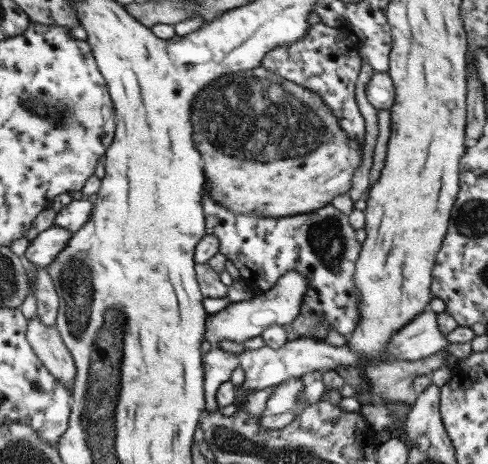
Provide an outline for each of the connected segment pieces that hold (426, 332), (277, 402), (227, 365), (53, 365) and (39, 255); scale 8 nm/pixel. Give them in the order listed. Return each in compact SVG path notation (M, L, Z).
M429 309L409 320L403 327L385 346L385 351L391 358L412 361L443 349L456 359L460 359L472 352L470 341L447 342L437 327L435 313Z
M297 377L297 386L277 386L275 394L271 394L267 400L265 413L285 414L295 412L295 415L303 414L307 408L307 401L299 401L305 393L305 384Z
M212 348L204 355L205 367L205 413L218 409L220 404L217 400L219 387L229 380L231 374L241 367L238 354L225 351L220 348Z
M35 315L29 320L28 342L49 372L73 392L73 381L77 379L77 364L72 352L64 344L57 325L45 325L41 317Z
M59 225L51 226L31 240L24 256L37 267L48 267L67 248L73 234L73 231Z

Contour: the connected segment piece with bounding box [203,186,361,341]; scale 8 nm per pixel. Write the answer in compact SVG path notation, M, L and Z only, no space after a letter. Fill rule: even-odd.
M206 186L203 204L208 234L221 240L220 252L233 262L253 293L269 292L289 270L297 269L305 275L307 290L303 308L292 324L299 337L311 338L308 333L316 330L318 341L323 341L328 326L344 337L354 330L361 294L357 292L353 275L361 244L355 238L355 229L348 223L347 215L331 205L279 218L265 217L257 211L235 213L214 200L210 186Z

